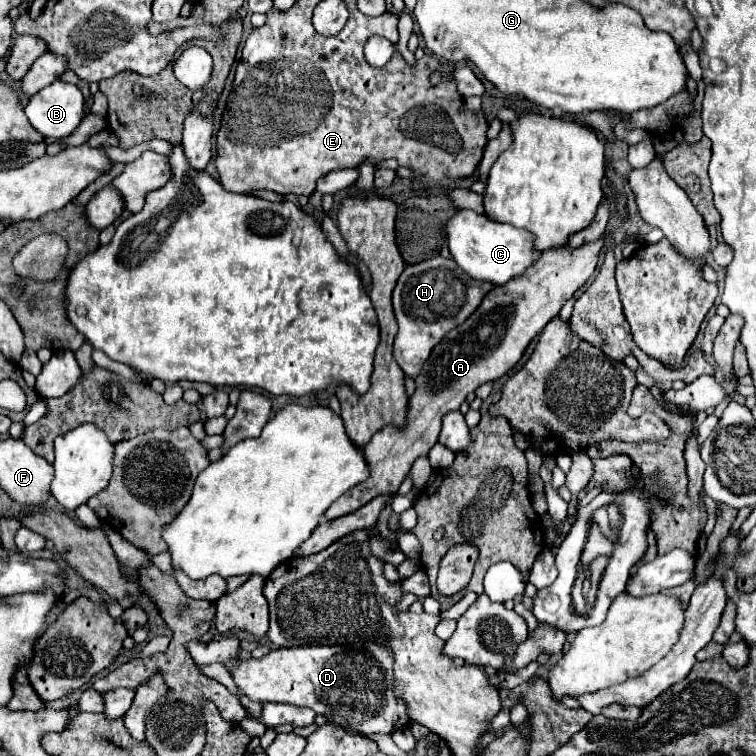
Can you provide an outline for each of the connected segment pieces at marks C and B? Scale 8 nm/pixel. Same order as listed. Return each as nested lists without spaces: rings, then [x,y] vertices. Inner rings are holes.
[[[459,209],[457,215],[447,223],[447,241],[455,263],[477,281],[489,281],[493,285],[505,285],[513,277],[519,277],[537,261],[541,251],[535,249],[535,239],[529,231],[499,223],[487,215],[479,215],[471,209]]]
[[[55,81],[29,99],[25,115],[43,137],[65,139],[79,127],[85,115],[85,99],[75,85]]]

